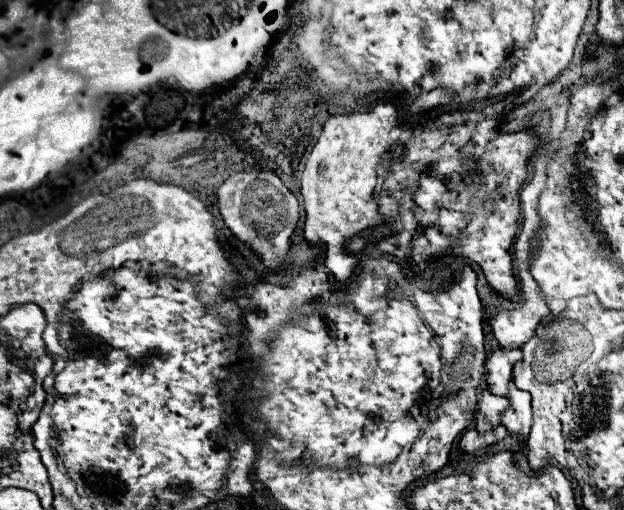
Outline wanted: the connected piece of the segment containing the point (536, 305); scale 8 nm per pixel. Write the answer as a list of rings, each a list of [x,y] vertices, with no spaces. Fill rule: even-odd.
[[[525,266],[525,278],[523,270],[519,268],[519,292],[521,298],[515,302],[515,308],[511,310],[497,310],[491,318],[491,328],[495,338],[505,348],[517,348],[525,344],[529,338],[535,336],[535,330],[539,322],[549,316],[549,308],[539,292],[537,282],[529,274],[529,266]]]

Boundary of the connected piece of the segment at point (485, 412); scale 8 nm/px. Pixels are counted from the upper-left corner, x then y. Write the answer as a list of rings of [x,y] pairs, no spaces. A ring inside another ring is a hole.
[[[489,386],[477,388],[477,412],[475,412],[475,426],[479,430],[489,430],[497,426],[501,420],[501,412],[509,406],[509,400],[505,396],[497,396],[489,390]]]

